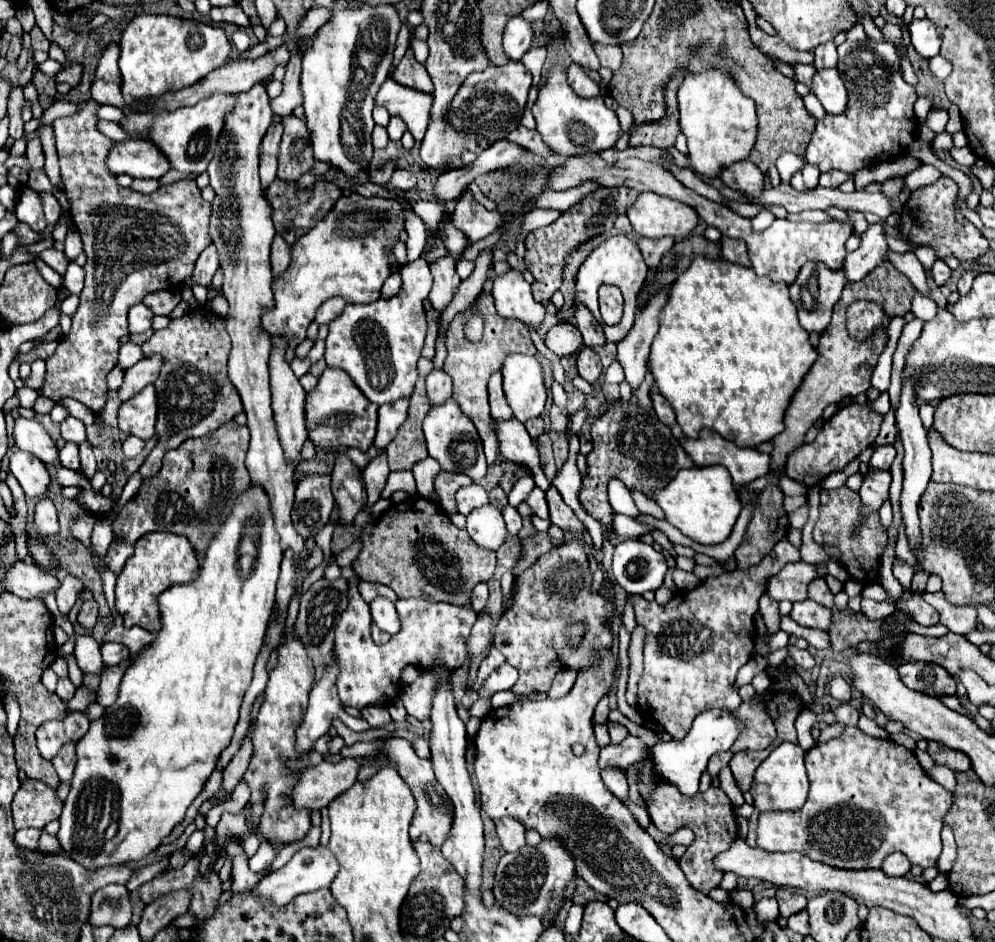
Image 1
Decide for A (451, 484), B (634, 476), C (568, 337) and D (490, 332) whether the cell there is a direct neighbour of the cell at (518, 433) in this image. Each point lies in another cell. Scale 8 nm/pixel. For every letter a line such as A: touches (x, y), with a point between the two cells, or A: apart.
A: apart
B: apart
C: apart
D: touches (495, 437)

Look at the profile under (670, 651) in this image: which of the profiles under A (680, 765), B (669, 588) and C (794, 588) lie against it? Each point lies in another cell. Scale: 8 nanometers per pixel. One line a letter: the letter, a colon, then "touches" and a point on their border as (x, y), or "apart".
A: touches (695, 718)
B: touches (667, 601)
C: touches (778, 572)

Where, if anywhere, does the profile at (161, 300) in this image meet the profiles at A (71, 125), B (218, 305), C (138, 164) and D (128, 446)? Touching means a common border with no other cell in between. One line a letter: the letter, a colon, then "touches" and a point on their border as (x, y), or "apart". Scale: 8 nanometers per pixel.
A: touches (159, 290)
B: apart
C: apart
D: apart

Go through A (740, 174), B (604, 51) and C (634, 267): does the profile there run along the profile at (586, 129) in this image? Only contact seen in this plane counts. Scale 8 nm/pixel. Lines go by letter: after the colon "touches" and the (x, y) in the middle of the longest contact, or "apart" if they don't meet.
A: apart
B: apart
C: apart

